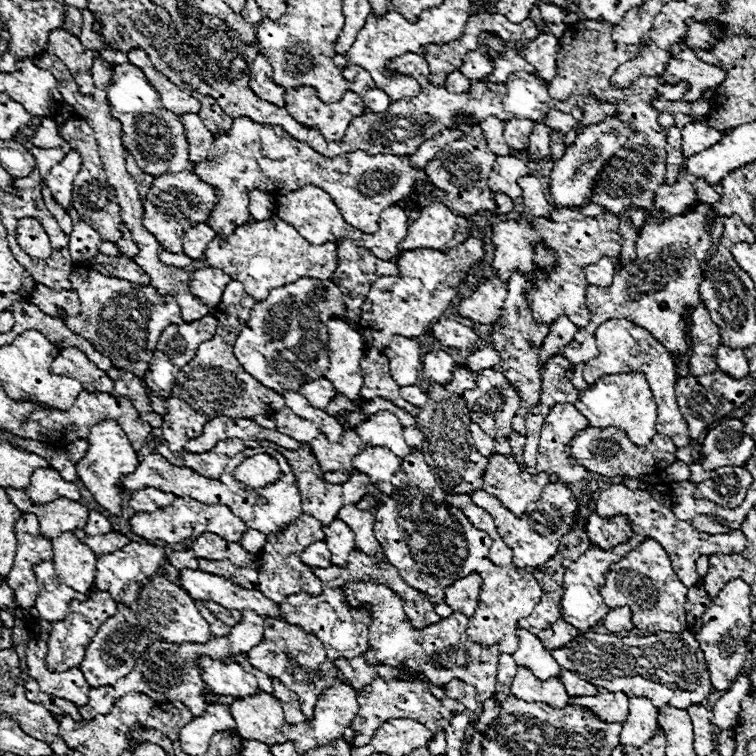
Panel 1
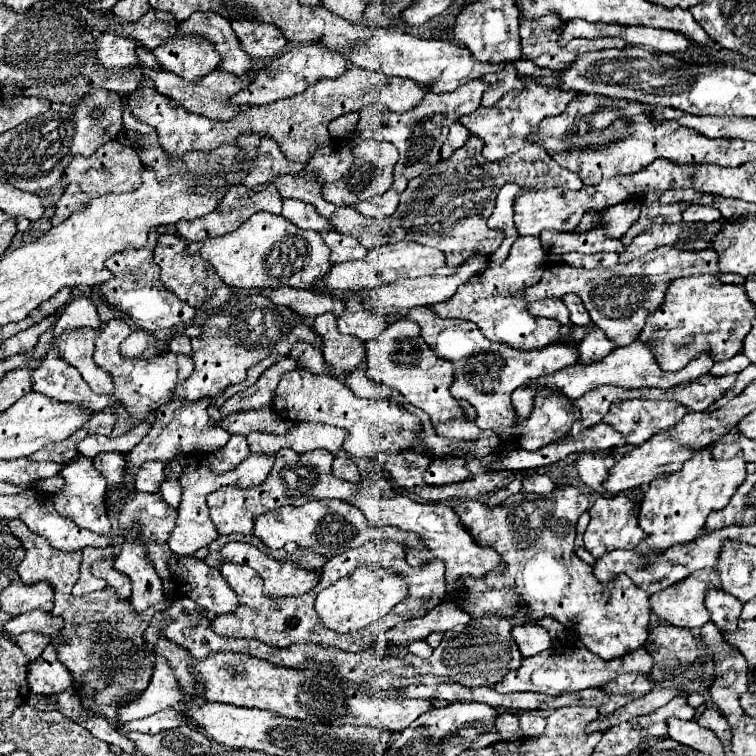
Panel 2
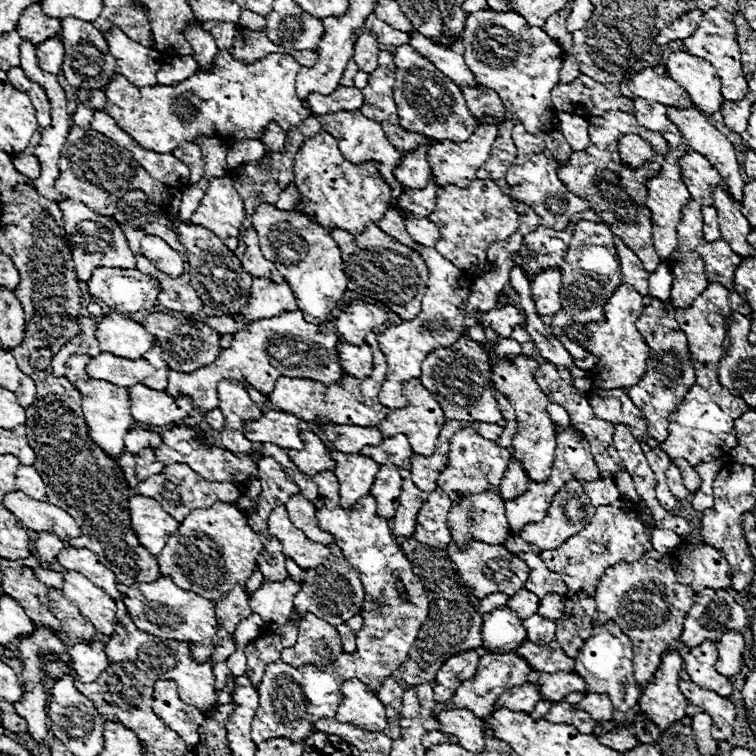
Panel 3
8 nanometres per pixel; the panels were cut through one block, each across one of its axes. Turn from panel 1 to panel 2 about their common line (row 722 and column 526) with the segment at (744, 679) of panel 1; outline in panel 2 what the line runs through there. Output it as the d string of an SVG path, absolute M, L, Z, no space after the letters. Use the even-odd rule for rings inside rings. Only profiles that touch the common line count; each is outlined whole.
M518 714L518 718L520 718L520 728L526 736L538 736L546 726L546 720L536 714Z

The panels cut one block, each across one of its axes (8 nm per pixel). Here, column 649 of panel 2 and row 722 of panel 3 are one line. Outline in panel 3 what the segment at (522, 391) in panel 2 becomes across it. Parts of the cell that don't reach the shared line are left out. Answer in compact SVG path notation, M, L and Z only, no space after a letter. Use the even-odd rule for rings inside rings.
M358 678L344 682L342 696L344 698L336 712L338 722L360 726L360 728L372 730L372 732L382 732L388 726L386 710L382 706L382 702Z

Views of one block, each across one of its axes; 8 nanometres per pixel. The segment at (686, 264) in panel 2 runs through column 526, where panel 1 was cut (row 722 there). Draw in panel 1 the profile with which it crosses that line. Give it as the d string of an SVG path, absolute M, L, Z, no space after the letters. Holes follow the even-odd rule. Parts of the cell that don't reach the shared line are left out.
M272 680L272 682L274 682L274 692L272 692L272 694L282 702L286 722L288 722L288 724L300 724L300 722L304 722L306 718L304 718L304 714L302 714L302 710L300 710L298 696L296 696L292 690L288 690L284 684L280 684L278 680Z

